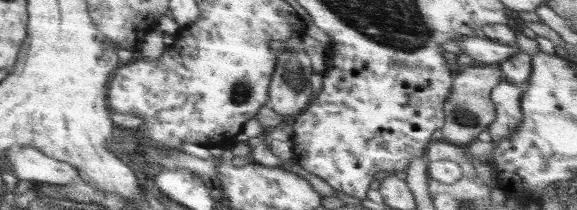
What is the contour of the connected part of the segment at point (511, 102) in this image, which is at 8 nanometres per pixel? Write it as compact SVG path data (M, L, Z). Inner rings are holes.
M502 80L490 93L496 107L495 121L488 127L492 144L498 143L502 137L510 137L521 122L521 96L523 87Z

